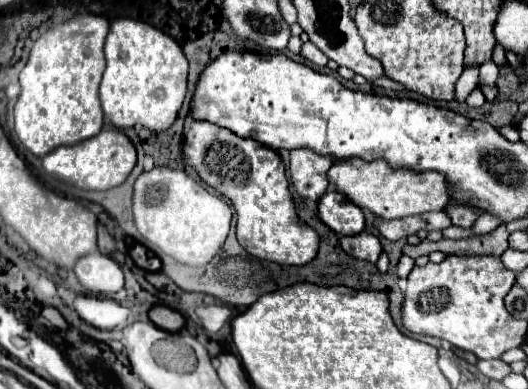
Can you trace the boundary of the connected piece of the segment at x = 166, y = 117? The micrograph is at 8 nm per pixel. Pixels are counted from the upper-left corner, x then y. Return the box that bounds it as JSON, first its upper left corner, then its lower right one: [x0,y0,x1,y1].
[99,18,187,132]

